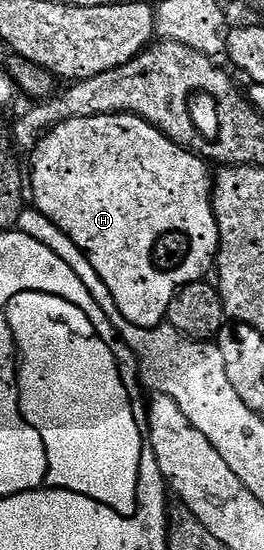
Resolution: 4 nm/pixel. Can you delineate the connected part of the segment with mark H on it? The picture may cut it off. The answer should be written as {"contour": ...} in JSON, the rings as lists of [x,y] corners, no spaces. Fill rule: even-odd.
{"contour":[[[105,113],[104,115],[96,115],[95,117],[89,117],[88,119],[68,119],[64,123],[60,123],[54,129],[49,129],[48,132],[42,137],[41,141],[38,142],[34,147],[33,153],[29,154],[28,161],[30,161],[30,169],[28,165],[28,189],[34,192],[34,205],[79,249],[80,252],[86,256],[88,264],[94,268],[96,276],[102,280],[102,285],[107,289],[109,300],[116,303],[116,307],[120,307],[120,315],[124,315],[124,319],[128,319],[128,323],[132,323],[136,327],[141,329],[156,329],[159,325],[166,321],[166,312],[168,307],[172,303],[172,299],[180,289],[184,286],[189,285],[191,281],[201,281],[207,275],[206,272],[213,270],[216,265],[216,258],[218,256],[218,215],[216,212],[215,202],[212,200],[212,169],[209,164],[203,158],[199,157],[198,154],[190,152],[190,150],[180,147],[172,139],[168,139],[163,133],[156,127],[152,127],[152,123],[148,123],[144,119],[140,119],[136,115],[131,113]]]}

